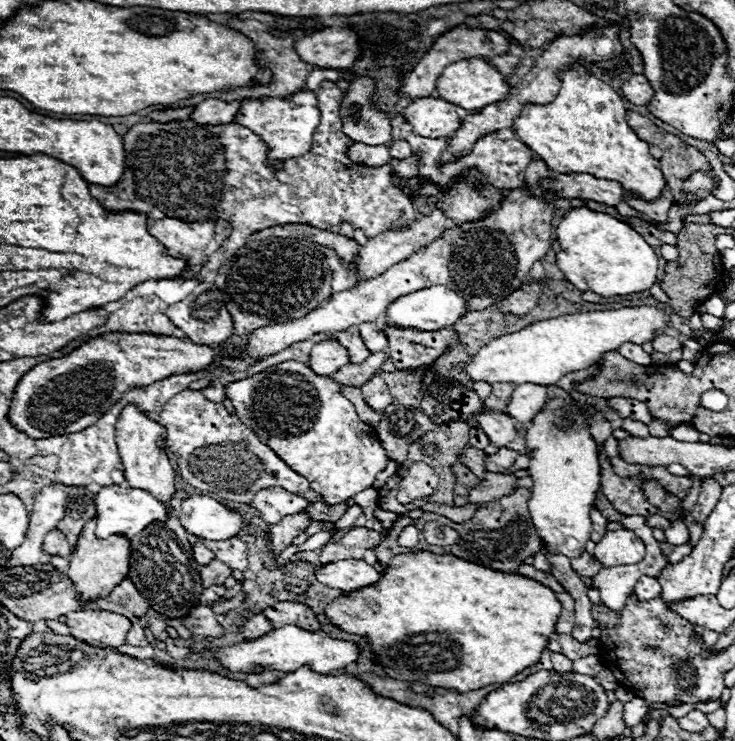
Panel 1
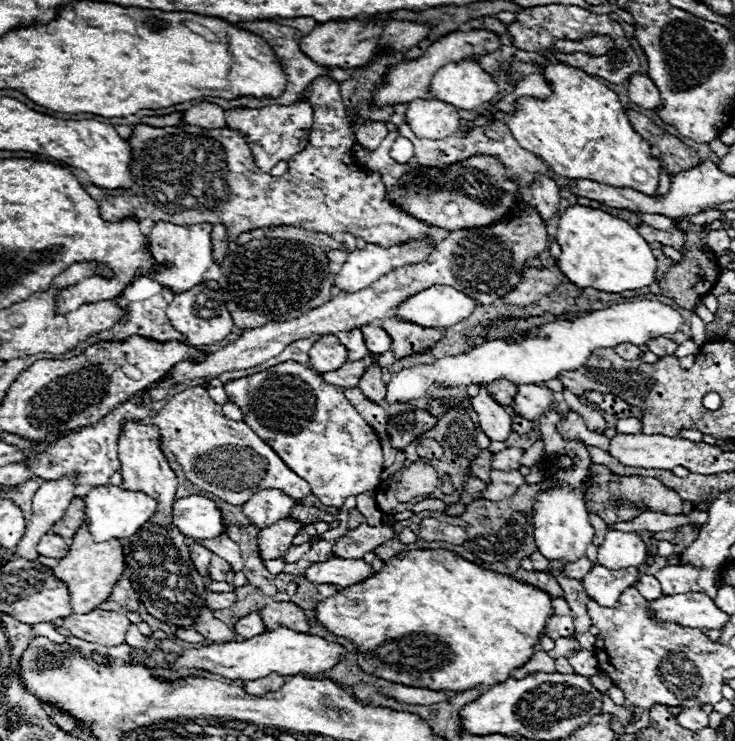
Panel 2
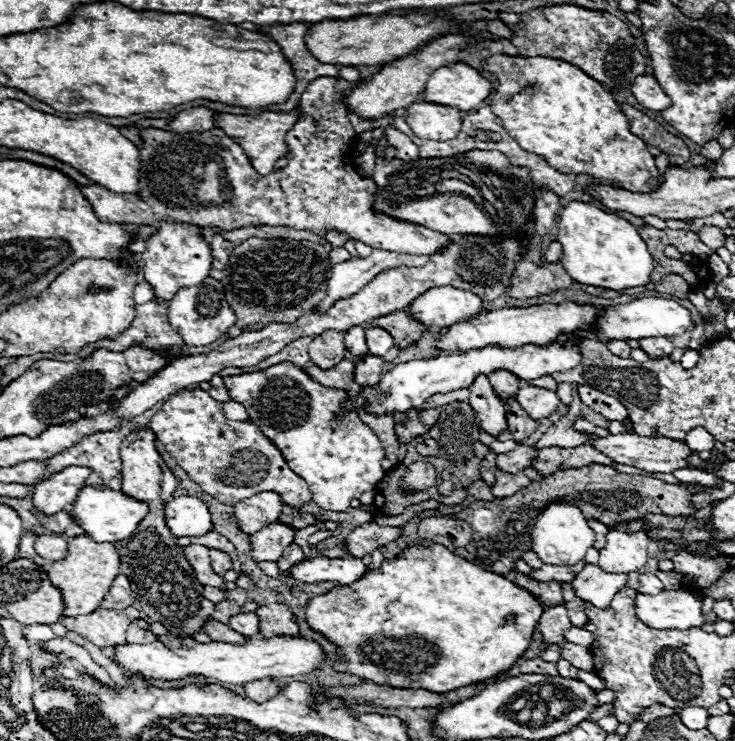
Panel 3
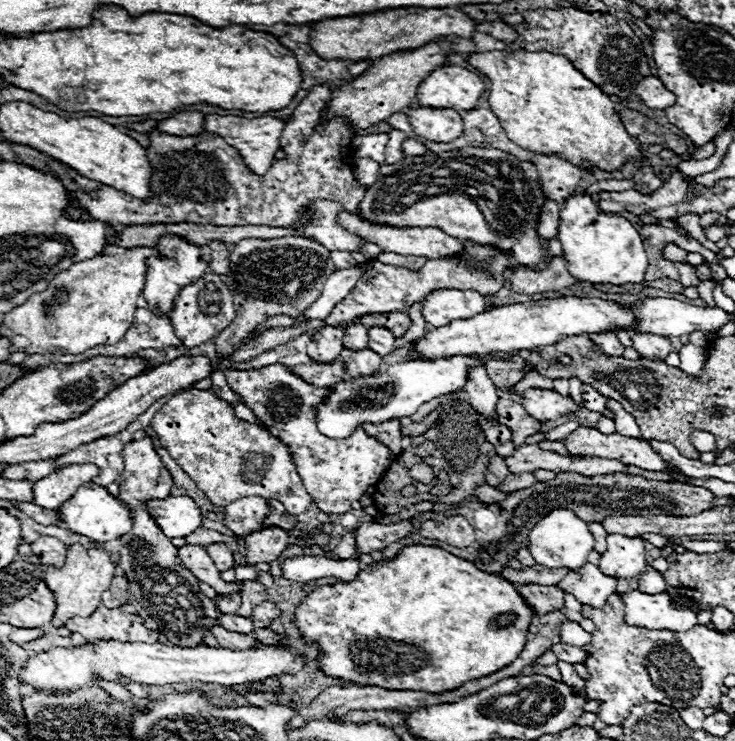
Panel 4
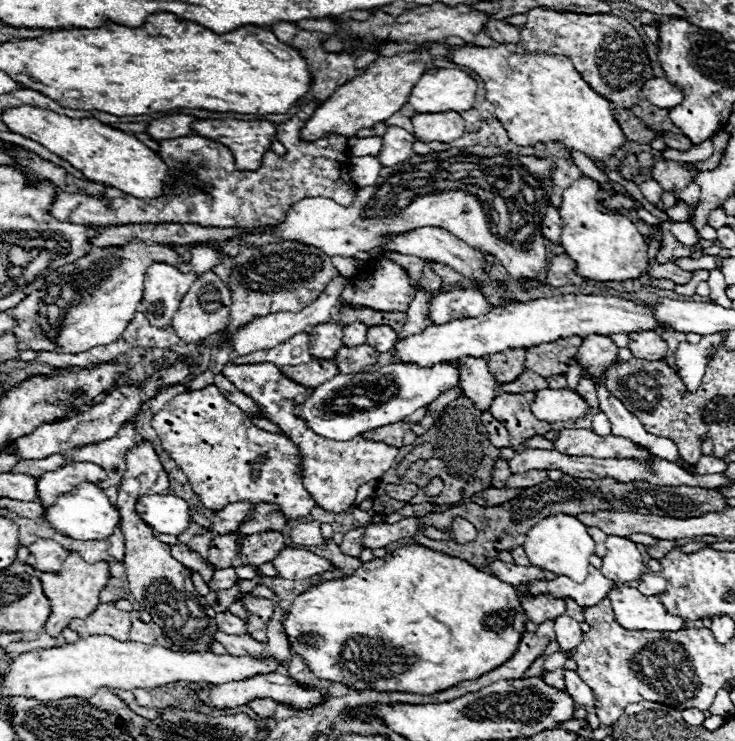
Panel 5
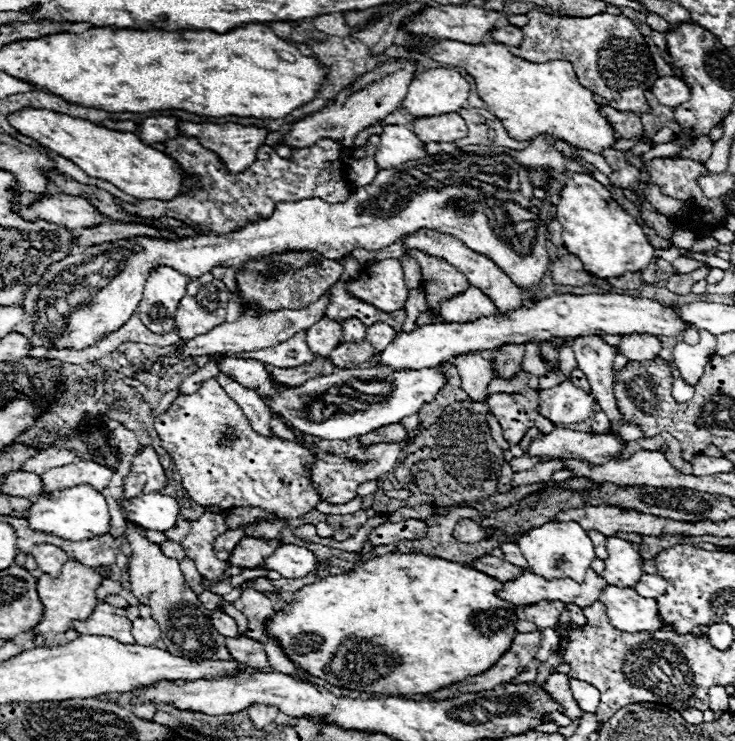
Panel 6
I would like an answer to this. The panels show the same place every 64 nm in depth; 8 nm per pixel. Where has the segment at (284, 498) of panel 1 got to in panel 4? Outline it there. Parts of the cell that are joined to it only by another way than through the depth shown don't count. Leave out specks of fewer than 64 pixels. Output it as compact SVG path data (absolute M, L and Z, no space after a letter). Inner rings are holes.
M252 496L226 506L222 520L224 526L236 534L250 534L254 530L260 530L266 514L268 514L268 500Z

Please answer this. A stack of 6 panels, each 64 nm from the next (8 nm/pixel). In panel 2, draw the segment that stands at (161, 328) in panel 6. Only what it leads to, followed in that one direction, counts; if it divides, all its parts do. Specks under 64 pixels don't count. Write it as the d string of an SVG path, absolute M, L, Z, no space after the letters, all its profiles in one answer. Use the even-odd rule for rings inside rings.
M166 220L156 222L152 226L150 234L148 234L150 252L152 252L152 258L154 258L156 264L168 264L168 268L156 270L154 274L150 274L150 278L160 282L162 286L170 288L174 294L200 284L204 272L214 264L210 232L212 232L210 224L192 224L192 226L184 224L184 226L178 226L178 224L166 222Z

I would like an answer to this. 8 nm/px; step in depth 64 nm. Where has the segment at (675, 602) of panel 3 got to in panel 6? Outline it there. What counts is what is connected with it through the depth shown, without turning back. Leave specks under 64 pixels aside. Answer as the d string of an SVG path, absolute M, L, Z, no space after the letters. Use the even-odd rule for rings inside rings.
M606 586L598 598L606 606L608 620L622 632L654 632L662 630L654 598L642 598L634 588L620 590Z

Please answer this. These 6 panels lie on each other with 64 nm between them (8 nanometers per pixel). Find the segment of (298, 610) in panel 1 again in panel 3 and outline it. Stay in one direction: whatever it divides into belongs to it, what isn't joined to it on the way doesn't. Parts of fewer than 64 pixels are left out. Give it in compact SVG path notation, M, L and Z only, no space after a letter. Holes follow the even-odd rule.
M264 604L256 610L258 628L262 638L282 636L282 634L298 634L298 624L292 622L292 610L284 604Z

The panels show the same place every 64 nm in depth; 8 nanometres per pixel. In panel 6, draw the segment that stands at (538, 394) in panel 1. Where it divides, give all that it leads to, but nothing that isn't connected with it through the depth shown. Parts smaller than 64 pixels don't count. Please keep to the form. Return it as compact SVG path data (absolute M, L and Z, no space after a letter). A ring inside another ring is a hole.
M564 380L562 384L540 390L540 406L544 418L550 418L554 424L578 424L588 420L594 414L596 398L592 392L586 392L572 382Z

